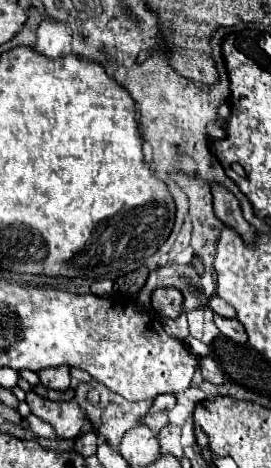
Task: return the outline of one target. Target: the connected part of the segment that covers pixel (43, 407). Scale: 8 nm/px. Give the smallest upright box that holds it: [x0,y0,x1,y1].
[27,393,85,439]

